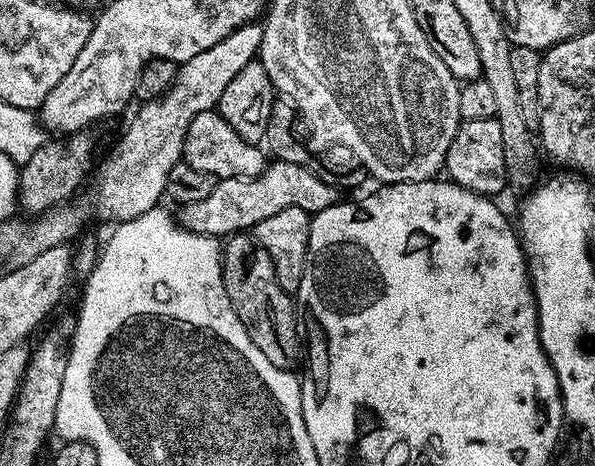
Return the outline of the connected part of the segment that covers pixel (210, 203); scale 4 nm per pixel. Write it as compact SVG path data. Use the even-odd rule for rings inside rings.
M275 160L267 164L259 177L221 178L208 199L200 199L200 203L192 203L181 210L180 221L191 233L225 239L235 233L253 230L260 219L269 219L288 207L300 207L311 215L324 211L339 200L340 193L337 192L335 186L321 176L317 177L310 167Z

